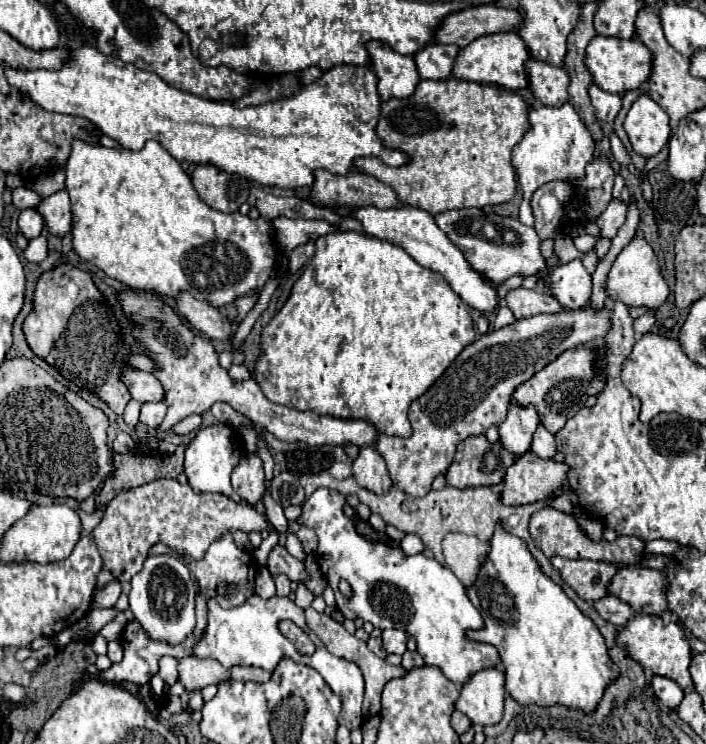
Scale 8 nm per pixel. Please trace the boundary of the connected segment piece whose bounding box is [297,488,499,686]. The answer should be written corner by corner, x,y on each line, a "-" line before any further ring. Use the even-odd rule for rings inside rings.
319,488
305,498
305,504
301,504
303,512
297,518
297,524
309,526
317,532
317,562
335,592
341,614
351,620
363,618
379,630
405,630
417,640
417,652
423,656
425,664
441,668
443,674
459,686
465,684
473,672
495,668
499,664
497,648
473,642
465,636
467,630
483,628
483,618
467,598
457,576
435,558
425,558
423,554
407,556
401,548
391,548
359,536
351,518
343,514
343,504
345,496
339,492
-
341,578
351,584
355,592
353,598
345,598
339,592
337,586

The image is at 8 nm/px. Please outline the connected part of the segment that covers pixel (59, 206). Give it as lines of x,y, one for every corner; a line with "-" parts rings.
59,190
43,198
35,210
41,214
51,234
65,236
71,232
71,202
65,190

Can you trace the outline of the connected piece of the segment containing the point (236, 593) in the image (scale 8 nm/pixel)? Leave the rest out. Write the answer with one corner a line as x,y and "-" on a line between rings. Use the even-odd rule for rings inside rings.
229,532
209,546
203,560
193,562
193,572
195,572
195,578
199,582
199,588
205,594
213,596
223,608
239,606
239,604
243,604
247,600
247,596
251,596
255,592
253,578
251,578
251,568
253,568
251,554
239,550

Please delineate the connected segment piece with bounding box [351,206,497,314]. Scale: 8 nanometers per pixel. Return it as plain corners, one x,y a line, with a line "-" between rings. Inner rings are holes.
367,206
367,208
353,208
351,212
365,228
365,232
369,236
387,240
391,244
401,246
415,262
419,262
421,266
439,272
449,286
463,298
463,302
479,312
491,312
497,306
497,292
495,288
485,282
473,268
471,264
465,260
463,252
437,228
433,216
421,208
411,208
411,206
399,206
399,208
387,208
387,210
379,210
375,206

